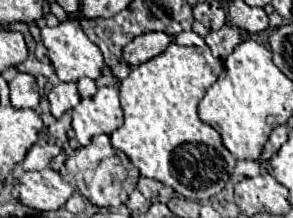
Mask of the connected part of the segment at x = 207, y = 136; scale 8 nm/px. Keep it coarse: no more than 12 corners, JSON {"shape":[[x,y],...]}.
{"shape":[[179,46],[119,84],[111,134],[141,176],[189,200],[235,168],[197,104],[223,61]]}

